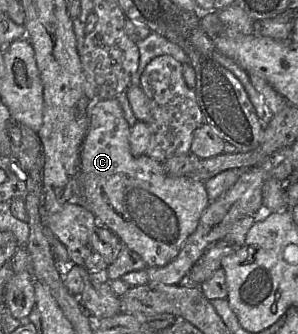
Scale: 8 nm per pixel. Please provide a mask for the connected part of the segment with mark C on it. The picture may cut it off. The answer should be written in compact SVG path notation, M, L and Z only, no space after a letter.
M113 98L92 102L89 109L89 127L81 149L78 172L82 205L93 213L98 224L110 229L126 247L139 254L147 268L165 266L178 255L210 203L204 182L189 175L170 176L165 172L163 163L146 155L134 156L129 142L131 126L126 121L118 100Z

